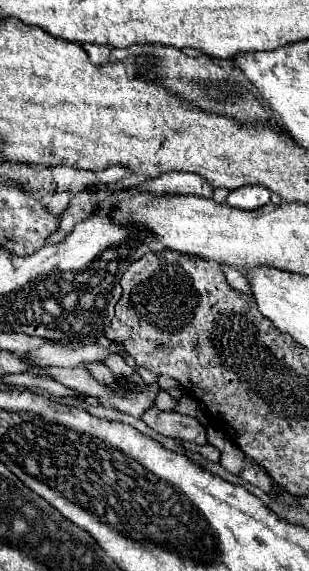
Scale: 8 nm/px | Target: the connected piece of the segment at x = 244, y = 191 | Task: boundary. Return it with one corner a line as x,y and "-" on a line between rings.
240,186
236,190
230,192
230,196
226,198
226,204
240,208
240,210
254,210
260,208
264,204
270,202
272,192
260,186

